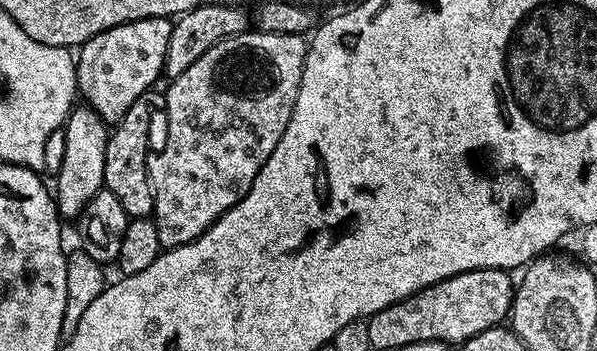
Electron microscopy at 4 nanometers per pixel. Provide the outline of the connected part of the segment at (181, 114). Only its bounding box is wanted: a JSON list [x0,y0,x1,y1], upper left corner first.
[145,29,307,248]

